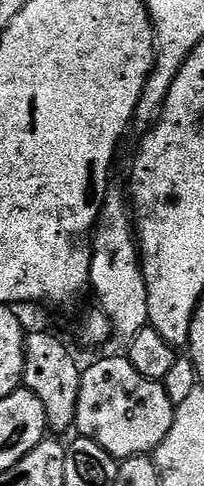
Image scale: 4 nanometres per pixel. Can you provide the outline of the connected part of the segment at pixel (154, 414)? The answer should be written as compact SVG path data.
M129 356L102 357L82 369L74 423L77 436L100 443L108 455L119 459L141 457L153 454L164 443L168 431L172 431L175 408L162 382L140 375Z

